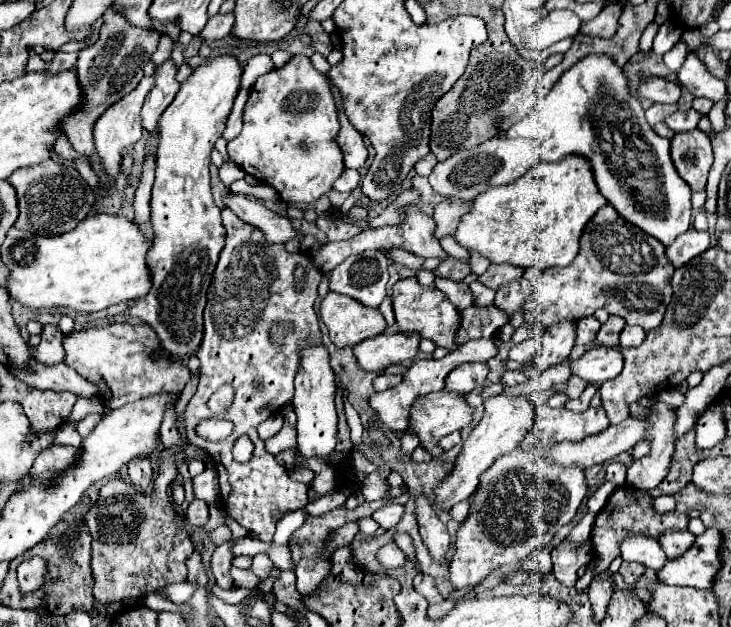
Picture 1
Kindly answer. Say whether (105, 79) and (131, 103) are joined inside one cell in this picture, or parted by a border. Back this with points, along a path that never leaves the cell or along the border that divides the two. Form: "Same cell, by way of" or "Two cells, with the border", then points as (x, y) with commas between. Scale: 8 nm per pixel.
Two cells, with the border (95, 150), (93, 127), (97, 119), (106, 111), (108, 106), (115, 104), (126, 94), (134, 90), (145, 75)

